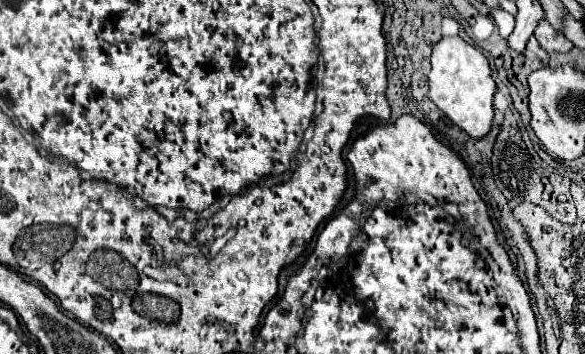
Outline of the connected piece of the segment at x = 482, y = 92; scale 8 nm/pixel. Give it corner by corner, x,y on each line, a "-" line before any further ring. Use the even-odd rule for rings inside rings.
459,36
443,38
435,44
431,54
431,72
429,72
429,98
431,102
467,136
483,140
491,132
493,124
493,94
495,82
491,78
491,68
487,58
471,44

